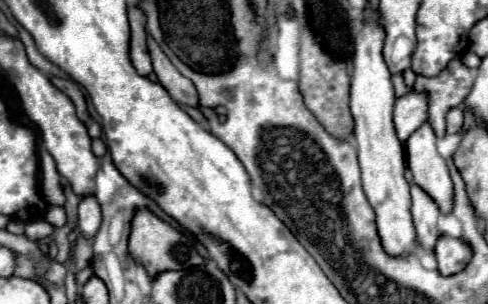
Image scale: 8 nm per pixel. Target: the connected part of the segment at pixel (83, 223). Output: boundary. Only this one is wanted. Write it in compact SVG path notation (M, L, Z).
M87 195L81 199L79 203L79 219L77 219L83 235L87 239L95 237L95 233L99 231L101 225L101 205L97 201L95 195Z

